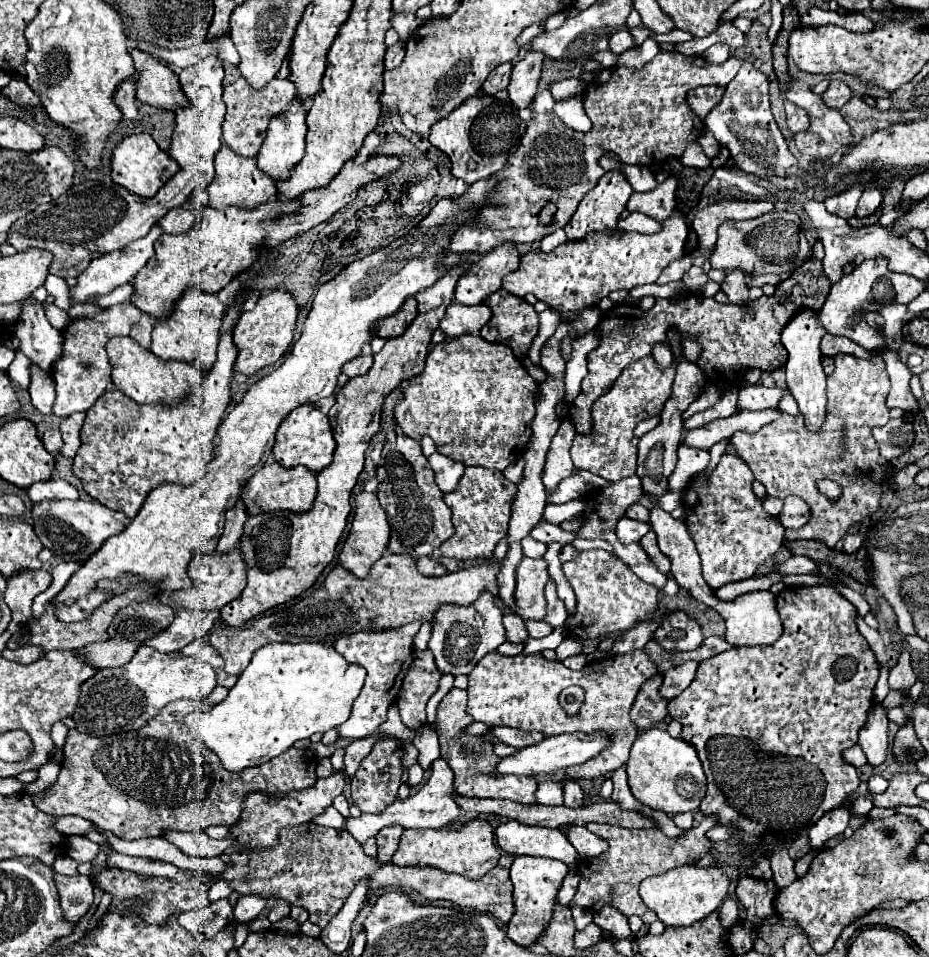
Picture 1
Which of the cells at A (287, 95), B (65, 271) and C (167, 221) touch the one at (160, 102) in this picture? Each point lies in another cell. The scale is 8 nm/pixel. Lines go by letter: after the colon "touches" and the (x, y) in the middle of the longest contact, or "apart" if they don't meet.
A: apart
B: touches (183, 93)
C: apart

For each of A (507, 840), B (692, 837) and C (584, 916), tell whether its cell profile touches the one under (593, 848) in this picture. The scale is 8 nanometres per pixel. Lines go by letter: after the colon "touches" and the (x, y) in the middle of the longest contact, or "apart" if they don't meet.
A: touches (569, 842)
B: touches (597, 836)
C: apart

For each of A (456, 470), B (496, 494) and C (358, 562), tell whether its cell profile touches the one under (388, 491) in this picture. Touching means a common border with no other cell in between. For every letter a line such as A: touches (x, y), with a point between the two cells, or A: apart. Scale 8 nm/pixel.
A: touches (434, 476)
B: touches (451, 522)
C: touches (386, 517)

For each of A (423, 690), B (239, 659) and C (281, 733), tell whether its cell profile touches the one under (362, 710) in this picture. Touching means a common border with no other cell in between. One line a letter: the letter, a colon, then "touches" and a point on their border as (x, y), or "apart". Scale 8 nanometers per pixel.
A: touches (405, 677)
B: touches (379, 629)
C: touches (362, 684)

